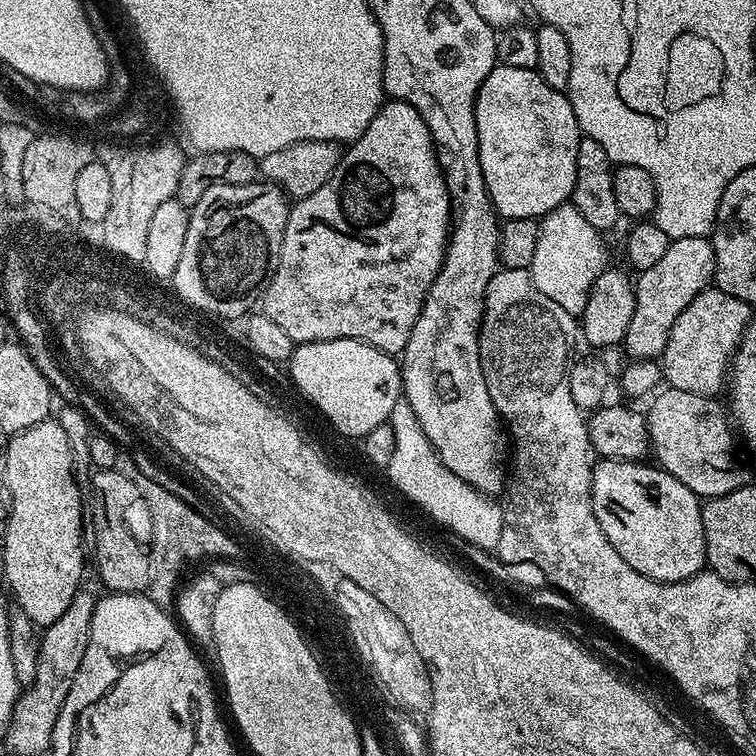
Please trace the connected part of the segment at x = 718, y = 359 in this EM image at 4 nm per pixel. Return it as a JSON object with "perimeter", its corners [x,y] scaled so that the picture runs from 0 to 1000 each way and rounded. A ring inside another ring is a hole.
{"perimeter":[[[946,378],[929,384],[929,389],[897,415],[897,426],[892,426],[892,437],[886,437],[876,472],[876,497],[882,512],[951,525],[966,497],[966,478],[996,421],[996,403],[981,399],[981,394],[971,394],[971,389],[960,389]]]}

